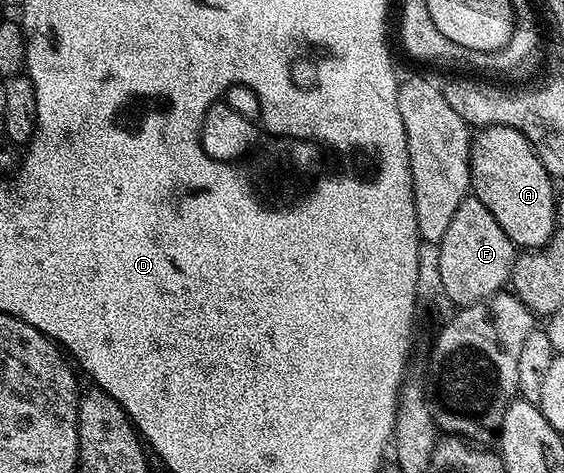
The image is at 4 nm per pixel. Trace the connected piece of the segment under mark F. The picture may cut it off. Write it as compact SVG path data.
M466 195L463 201L459 201L459 209L455 209L455 217L451 217L451 225L447 233L443 233L439 244L439 277L444 298L449 298L454 303L452 306L460 309L491 297L510 282L514 258L513 243L507 233L503 233L503 225L491 217L491 209L487 209L487 205L483 205L483 201L479 201L476 195Z

